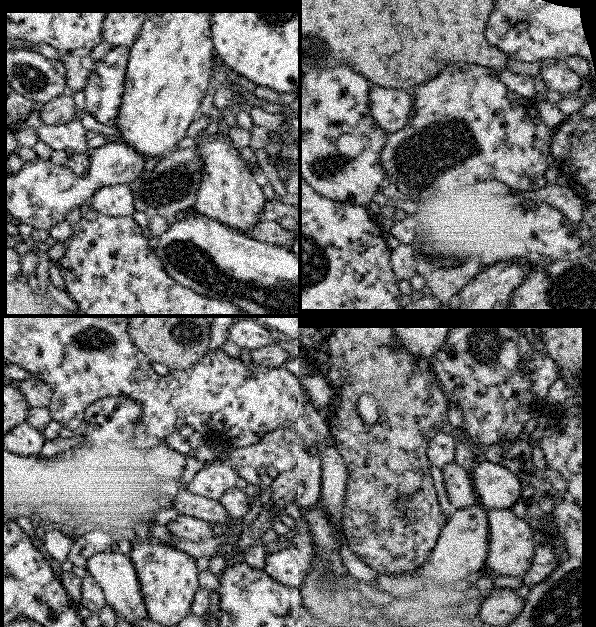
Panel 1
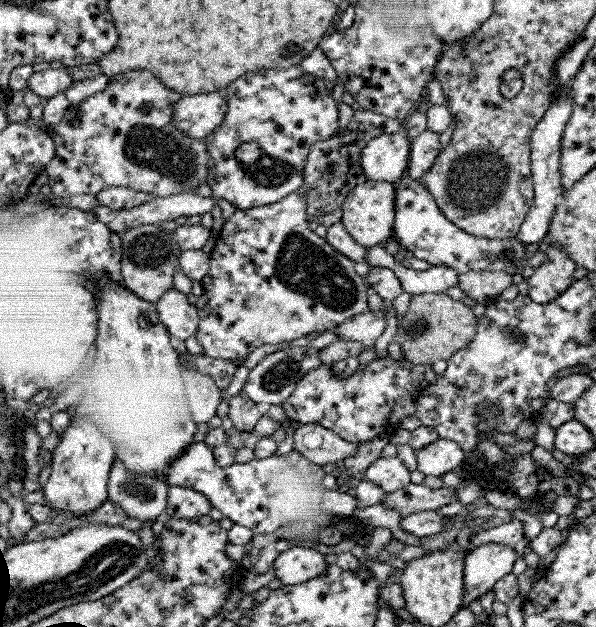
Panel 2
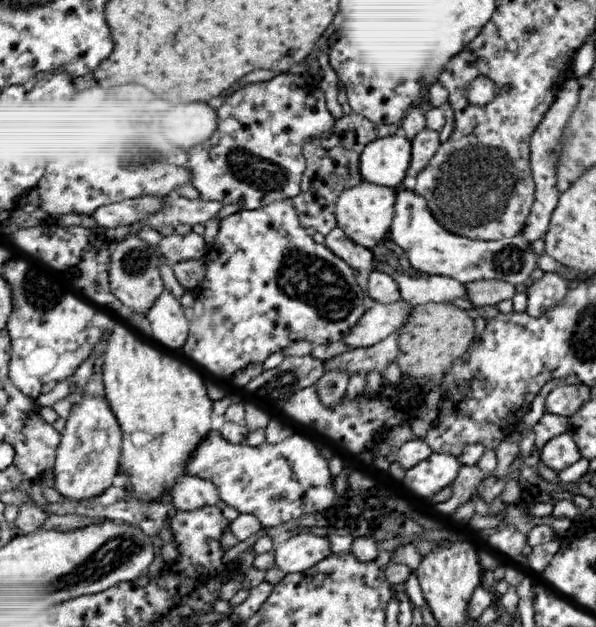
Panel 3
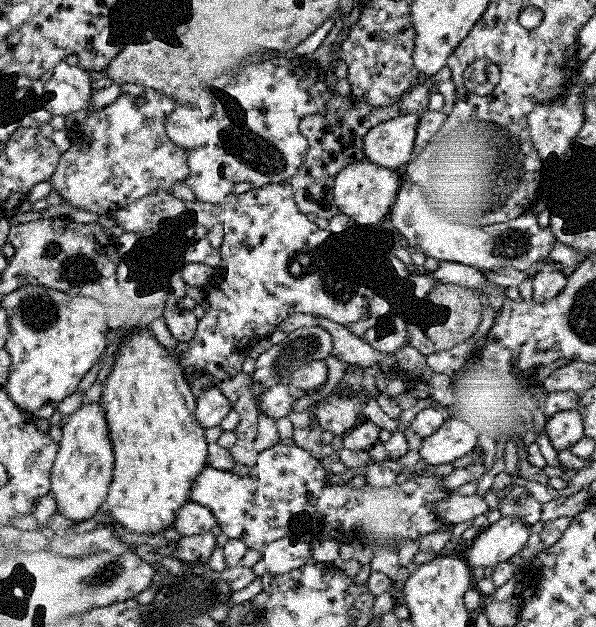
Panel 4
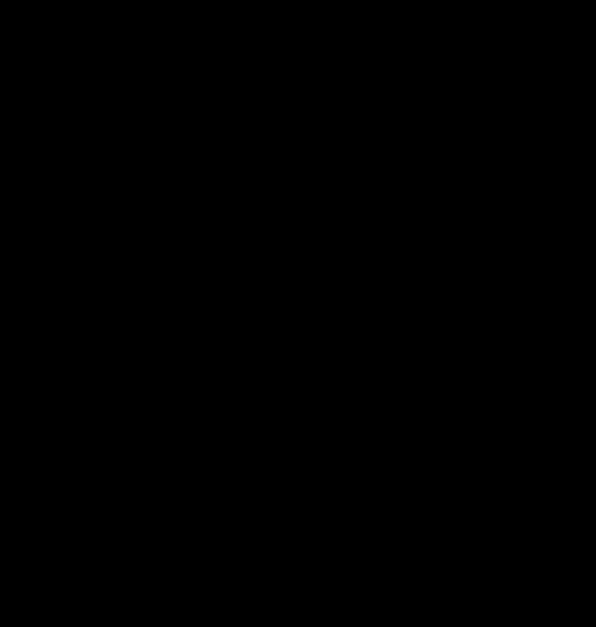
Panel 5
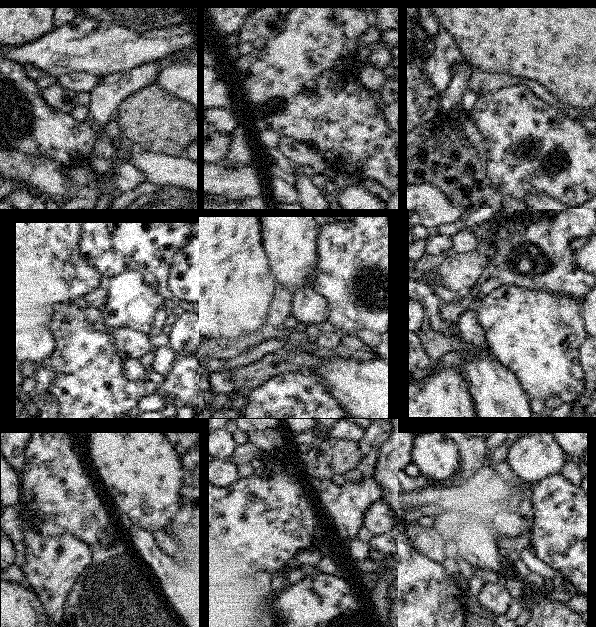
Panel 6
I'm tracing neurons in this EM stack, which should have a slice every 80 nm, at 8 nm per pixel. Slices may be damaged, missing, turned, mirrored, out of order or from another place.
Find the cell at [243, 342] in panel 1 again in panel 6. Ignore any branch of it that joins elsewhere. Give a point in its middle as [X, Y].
[192, 82]

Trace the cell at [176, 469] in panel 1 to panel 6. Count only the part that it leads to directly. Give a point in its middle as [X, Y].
[534, 458]

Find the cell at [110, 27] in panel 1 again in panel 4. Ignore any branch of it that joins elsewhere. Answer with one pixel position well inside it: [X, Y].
[181, 323]

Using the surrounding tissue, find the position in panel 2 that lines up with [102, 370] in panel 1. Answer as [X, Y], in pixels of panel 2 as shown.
[497, 366]

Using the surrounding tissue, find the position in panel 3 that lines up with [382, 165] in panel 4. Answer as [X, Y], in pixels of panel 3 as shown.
[380, 181]

